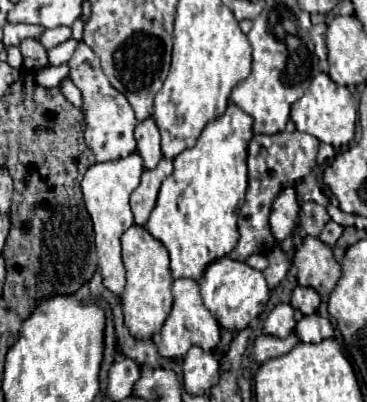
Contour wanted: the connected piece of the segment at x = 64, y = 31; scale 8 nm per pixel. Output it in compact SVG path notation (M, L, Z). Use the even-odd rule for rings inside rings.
M58 26L58 28L46 30L46 32L42 34L40 42L44 44L44 48L52 48L52 46L56 46L56 44L66 42L70 36L72 36L72 28L68 28L68 26Z

